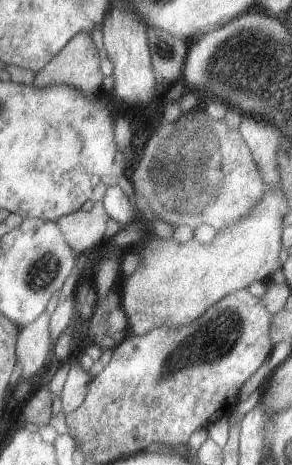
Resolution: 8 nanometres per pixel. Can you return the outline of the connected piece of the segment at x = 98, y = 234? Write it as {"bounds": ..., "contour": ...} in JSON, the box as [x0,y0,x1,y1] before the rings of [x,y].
{"bounds":[58,201,111,254],"contour":[[[104,201],[94,203],[91,211],[77,211],[58,220],[61,228],[68,235],[68,240],[77,254],[87,250],[100,250],[108,239],[105,235],[111,218]]]}

